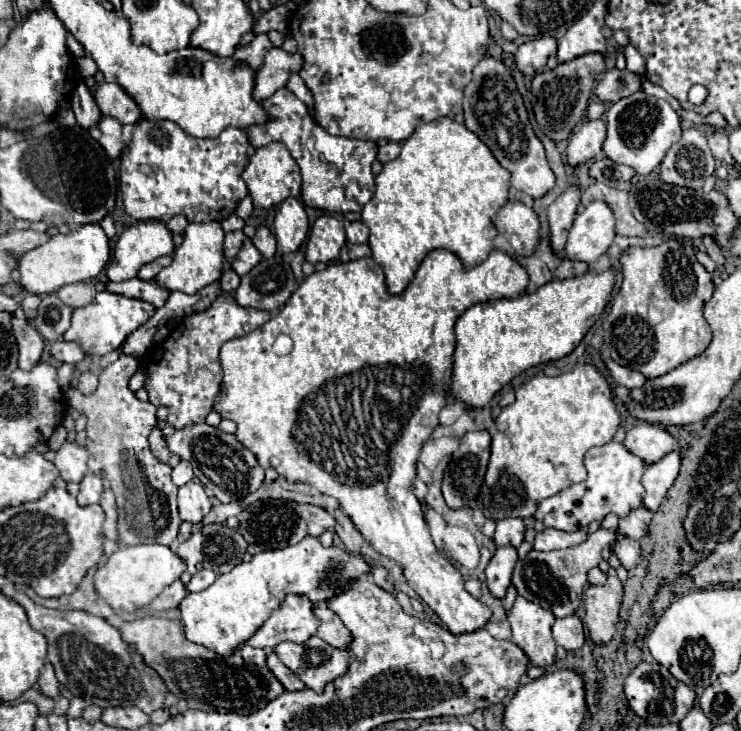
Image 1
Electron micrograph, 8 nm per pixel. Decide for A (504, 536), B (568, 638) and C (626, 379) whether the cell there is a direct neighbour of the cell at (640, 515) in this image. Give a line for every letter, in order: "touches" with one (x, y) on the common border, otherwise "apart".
A: apart
B: apart
C: apart

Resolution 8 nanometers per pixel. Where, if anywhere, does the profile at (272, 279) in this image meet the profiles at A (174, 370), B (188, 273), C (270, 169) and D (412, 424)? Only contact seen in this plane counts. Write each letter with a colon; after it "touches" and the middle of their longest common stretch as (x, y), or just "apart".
A: touches (249, 307)
B: apart
C: apart
D: touches (287, 301)

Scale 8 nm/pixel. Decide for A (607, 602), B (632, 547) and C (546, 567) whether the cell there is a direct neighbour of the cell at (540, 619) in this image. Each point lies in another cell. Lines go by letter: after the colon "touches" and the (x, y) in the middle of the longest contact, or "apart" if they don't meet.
A: apart
B: apart
C: touches (538, 604)

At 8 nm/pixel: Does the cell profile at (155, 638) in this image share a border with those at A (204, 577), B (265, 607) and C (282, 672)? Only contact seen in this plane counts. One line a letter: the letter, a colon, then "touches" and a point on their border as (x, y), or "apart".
A: apart
B: touches (202, 644)
C: touches (275, 677)

